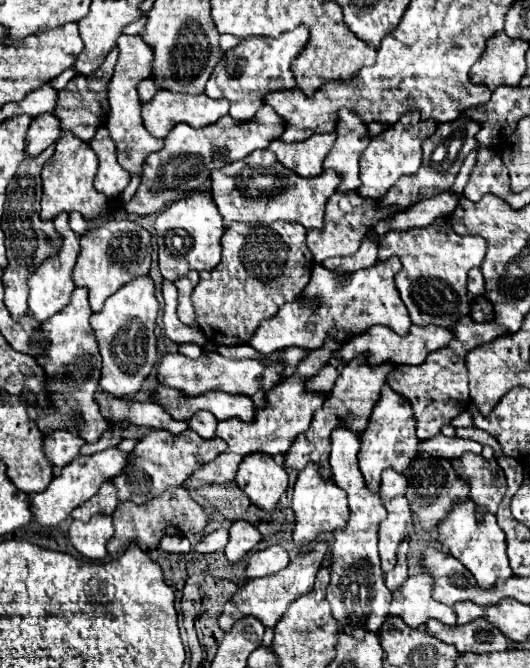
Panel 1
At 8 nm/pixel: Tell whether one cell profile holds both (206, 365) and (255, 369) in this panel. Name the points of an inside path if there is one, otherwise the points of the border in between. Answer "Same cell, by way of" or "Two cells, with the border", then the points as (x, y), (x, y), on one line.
Same cell, by way of (230, 367)

